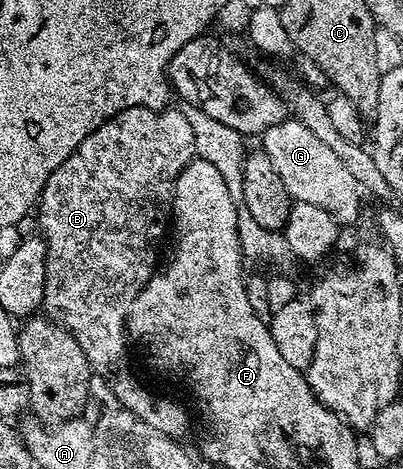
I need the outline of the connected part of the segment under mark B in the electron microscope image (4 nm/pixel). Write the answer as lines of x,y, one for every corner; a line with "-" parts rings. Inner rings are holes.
135,105
124,109
109,121
104,121
82,143
72,154
50,175
50,179
40,192
38,202
38,213
40,209
39,236
43,237
46,243
46,281
44,283
43,312
51,317
53,321
60,324
63,329
70,331
82,347
82,355
86,355
89,365
97,374
112,373
124,361
124,356
130,350
130,342
126,332
128,323
128,312
134,303
134,299
146,287
146,283
156,272
158,260
156,256
160,253
160,240
164,237
164,228
167,230
170,225
170,214
172,212
172,191
176,188
178,175
196,157
196,144
194,143
194,131
190,131
190,123
186,115
179,108
177,109
156,109
146,105

